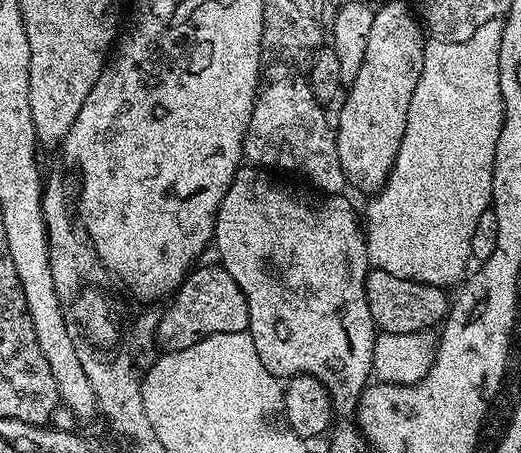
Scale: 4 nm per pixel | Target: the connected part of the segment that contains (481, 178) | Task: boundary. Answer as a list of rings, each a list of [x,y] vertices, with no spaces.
[[[501,18],[487,20],[471,40],[462,42],[442,42],[429,40],[425,43],[423,56],[423,72],[419,72],[419,84],[415,84],[415,93],[411,95],[411,108],[407,108],[407,128],[403,132],[403,140],[399,144],[399,152],[395,156],[395,164],[387,176],[384,186],[368,199],[369,207],[363,210],[363,229],[370,263],[383,272],[391,272],[391,276],[406,278],[412,282],[429,282],[432,286],[460,283],[466,277],[465,265],[470,265],[471,236],[475,232],[475,224],[479,224],[479,216],[490,209],[493,201],[493,165],[495,164],[495,144],[499,144],[499,132],[505,123],[505,105],[499,88],[499,48],[503,40],[504,21]]]

